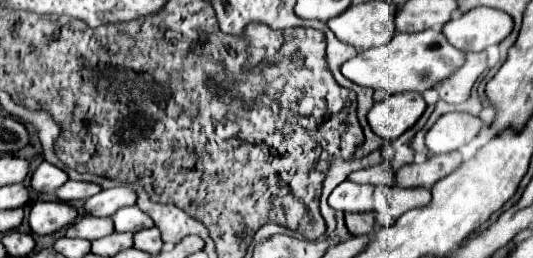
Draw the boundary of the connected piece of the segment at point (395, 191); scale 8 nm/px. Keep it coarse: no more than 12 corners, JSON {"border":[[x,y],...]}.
{"border":[[378,187],[388,199],[388,213],[398,219],[430,203],[424,187]]}

